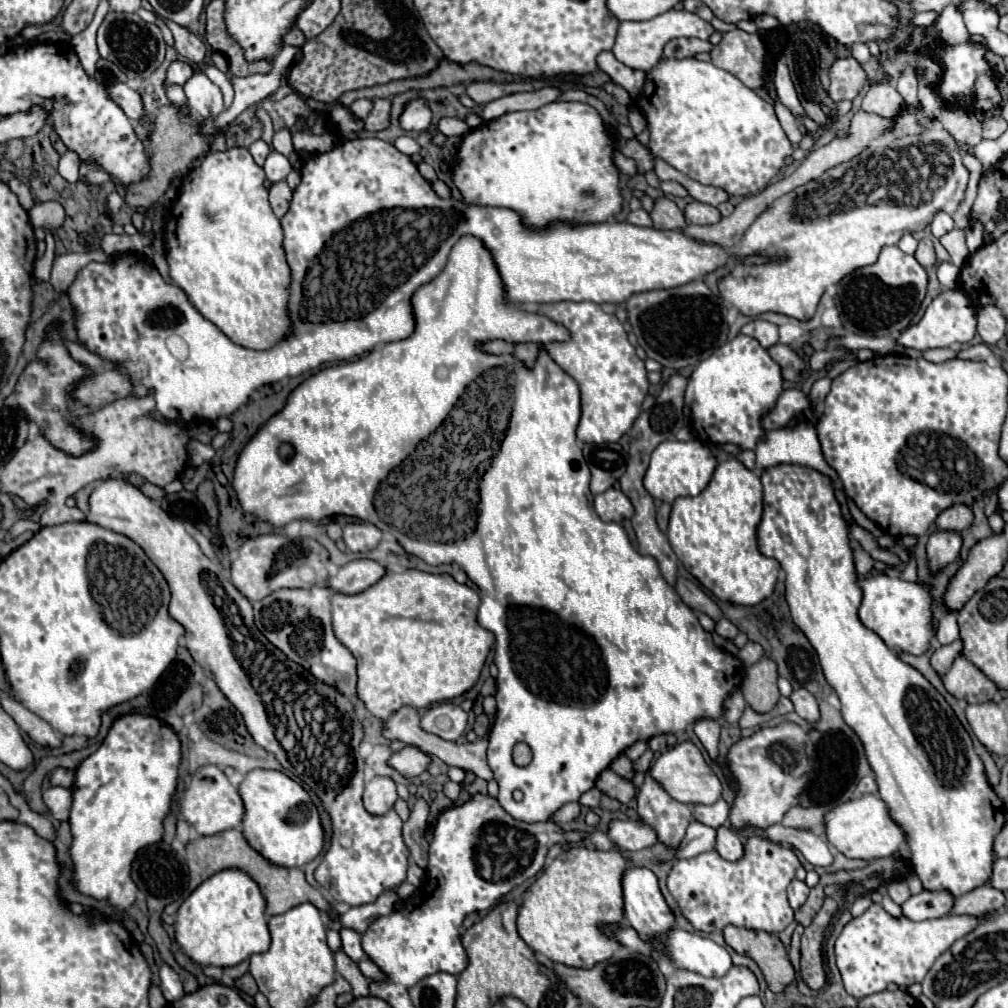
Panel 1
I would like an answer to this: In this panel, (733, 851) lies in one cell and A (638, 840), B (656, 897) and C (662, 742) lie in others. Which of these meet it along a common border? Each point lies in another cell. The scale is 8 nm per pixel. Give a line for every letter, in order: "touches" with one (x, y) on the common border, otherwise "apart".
A: apart
B: apart
C: apart

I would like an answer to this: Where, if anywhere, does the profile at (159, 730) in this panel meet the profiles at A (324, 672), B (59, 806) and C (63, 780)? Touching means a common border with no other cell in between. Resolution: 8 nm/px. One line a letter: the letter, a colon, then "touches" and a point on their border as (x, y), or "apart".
A: apart
B: touches (70, 806)
C: touches (73, 779)

